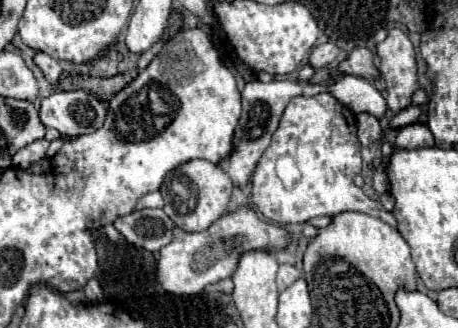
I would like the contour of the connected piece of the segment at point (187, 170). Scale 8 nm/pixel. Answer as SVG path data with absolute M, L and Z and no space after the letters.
M207 160L187 162L175 168L171 174L167 174L161 186L161 194L165 200L163 210L177 228L185 232L201 232L223 216L231 192L233 192L231 178L227 178L227 174L223 174L223 170L219 170L217 164L211 164Z

